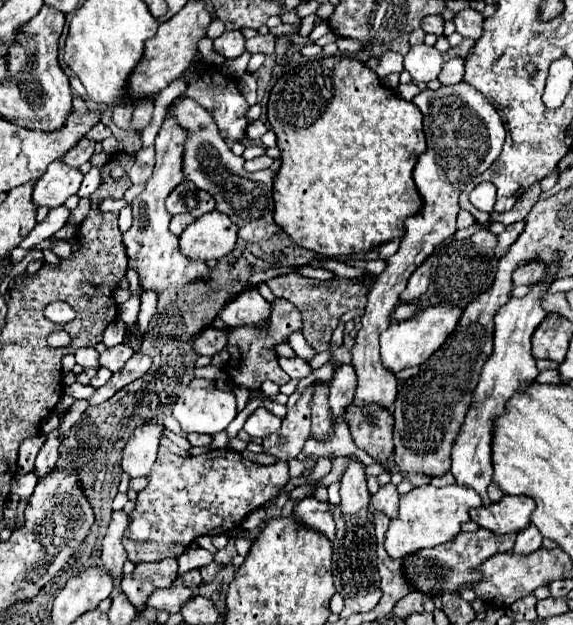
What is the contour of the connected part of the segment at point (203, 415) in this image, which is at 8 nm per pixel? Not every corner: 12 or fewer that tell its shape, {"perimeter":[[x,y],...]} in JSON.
{"perimeter":[[187,387],[173,405],[185,433],[213,435],[235,415],[235,393]]}

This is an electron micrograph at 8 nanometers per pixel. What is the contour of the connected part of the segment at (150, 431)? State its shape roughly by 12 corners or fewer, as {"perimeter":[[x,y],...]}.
{"perimeter":[[145,423],[133,431],[123,451],[129,477],[151,473],[163,425]]}

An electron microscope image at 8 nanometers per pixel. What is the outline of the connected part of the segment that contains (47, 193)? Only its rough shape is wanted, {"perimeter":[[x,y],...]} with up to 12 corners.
{"perimeter":[[55,161],[35,183],[33,201],[49,209],[77,193],[83,175]]}

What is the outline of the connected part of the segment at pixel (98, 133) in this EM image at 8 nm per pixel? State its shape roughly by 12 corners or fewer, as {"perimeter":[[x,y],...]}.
{"perimeter":[[97,123],[85,137],[103,141],[111,137],[103,123]]}

